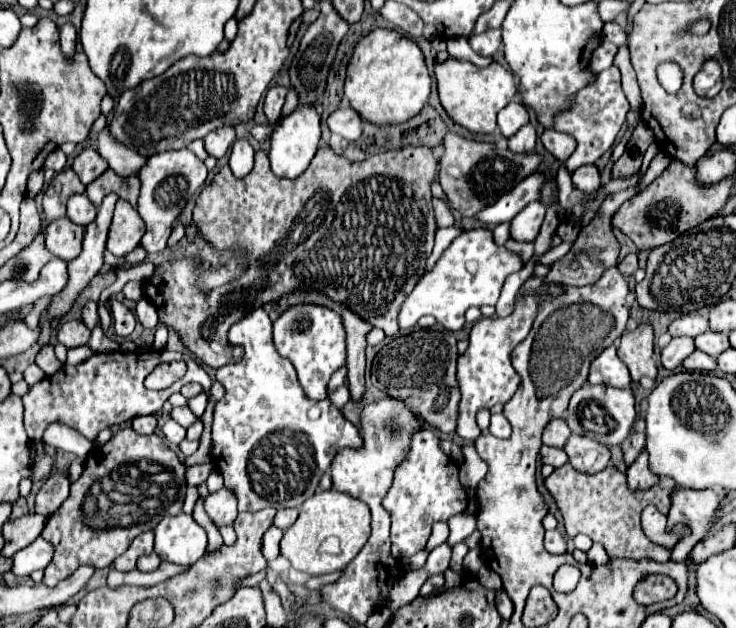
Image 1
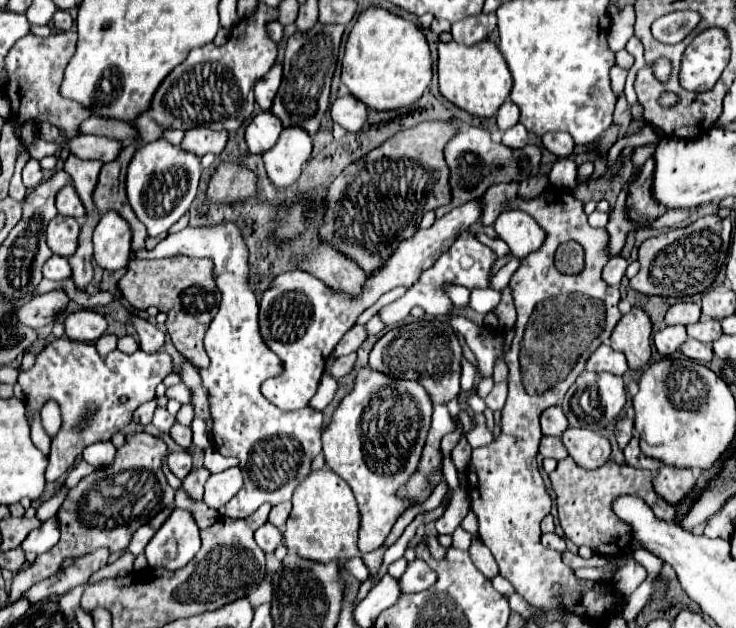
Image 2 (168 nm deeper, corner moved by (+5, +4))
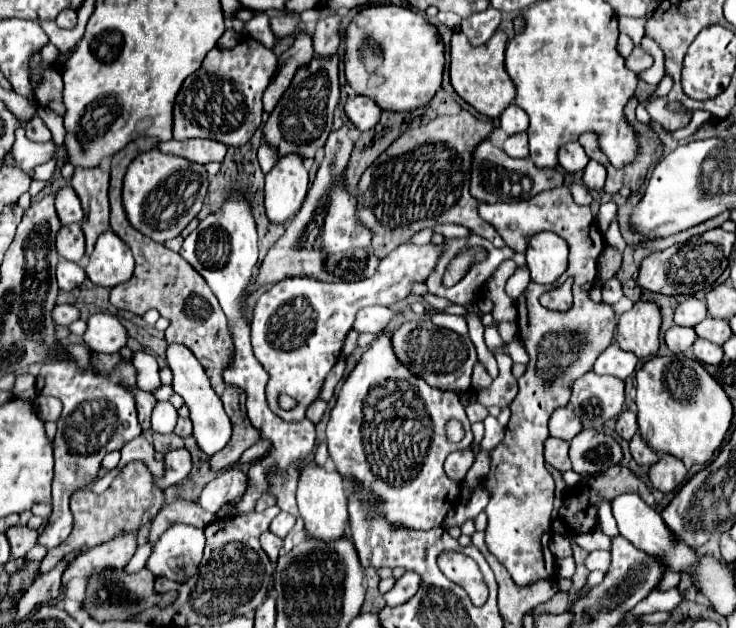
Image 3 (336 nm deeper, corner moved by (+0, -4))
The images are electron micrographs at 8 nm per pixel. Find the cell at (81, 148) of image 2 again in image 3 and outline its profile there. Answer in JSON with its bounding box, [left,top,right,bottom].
[11,128,65,178]

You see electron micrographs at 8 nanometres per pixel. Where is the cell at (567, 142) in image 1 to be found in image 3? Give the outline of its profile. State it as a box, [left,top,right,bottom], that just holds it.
[559,142,589,172]

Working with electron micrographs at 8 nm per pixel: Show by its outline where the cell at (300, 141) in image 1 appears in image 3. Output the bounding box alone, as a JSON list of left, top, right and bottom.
[265,154,309,224]

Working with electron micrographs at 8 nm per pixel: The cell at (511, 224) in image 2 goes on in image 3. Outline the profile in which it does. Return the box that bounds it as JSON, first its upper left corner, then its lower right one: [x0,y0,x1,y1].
[527,232,569,284]

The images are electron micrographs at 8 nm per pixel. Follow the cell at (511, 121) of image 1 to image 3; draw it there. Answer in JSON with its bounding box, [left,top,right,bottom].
[501,104,529,136]

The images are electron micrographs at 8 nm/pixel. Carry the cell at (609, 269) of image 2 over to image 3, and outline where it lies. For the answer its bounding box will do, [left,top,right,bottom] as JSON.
[603,278,623,304]

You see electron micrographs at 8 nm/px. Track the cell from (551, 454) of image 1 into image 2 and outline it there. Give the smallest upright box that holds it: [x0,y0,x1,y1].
[540,436,568,460]

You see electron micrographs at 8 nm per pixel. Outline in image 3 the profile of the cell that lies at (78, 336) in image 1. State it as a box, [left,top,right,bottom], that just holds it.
[83,314,127,354]

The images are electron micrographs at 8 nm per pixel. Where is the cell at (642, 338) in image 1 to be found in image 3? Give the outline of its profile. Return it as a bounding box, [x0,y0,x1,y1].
[615,300,659,358]

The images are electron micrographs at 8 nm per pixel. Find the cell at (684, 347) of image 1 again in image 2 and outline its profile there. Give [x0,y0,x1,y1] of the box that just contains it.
[654,326,686,358]

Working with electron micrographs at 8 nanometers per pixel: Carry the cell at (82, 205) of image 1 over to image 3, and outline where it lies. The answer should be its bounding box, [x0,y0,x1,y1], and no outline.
[55,184,83,224]

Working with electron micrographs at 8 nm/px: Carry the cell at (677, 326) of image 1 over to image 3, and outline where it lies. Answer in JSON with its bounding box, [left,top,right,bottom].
[675,298,707,326]

